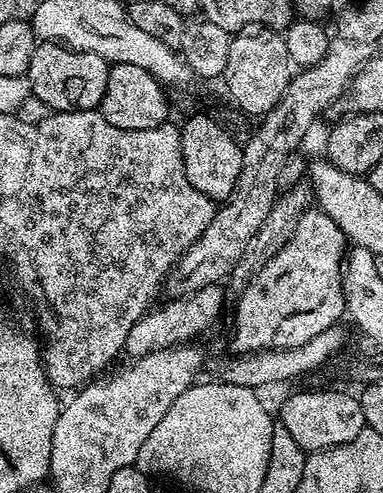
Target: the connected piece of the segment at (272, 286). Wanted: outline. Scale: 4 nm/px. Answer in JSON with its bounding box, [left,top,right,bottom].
[230,207,348,355]

